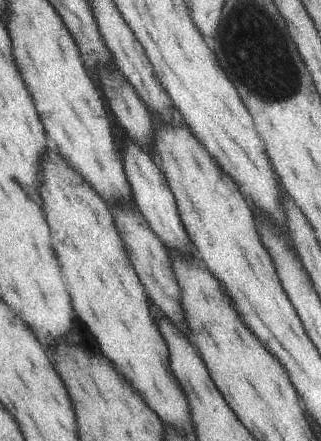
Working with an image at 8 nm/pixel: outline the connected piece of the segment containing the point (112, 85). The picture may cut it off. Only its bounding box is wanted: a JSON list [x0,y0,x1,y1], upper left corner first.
[98,69,155,152]

